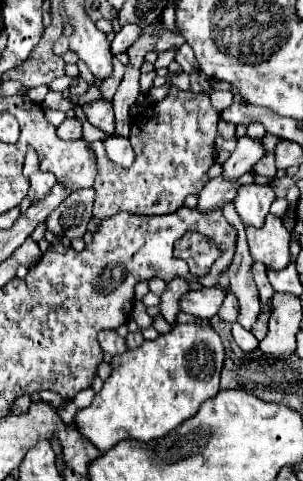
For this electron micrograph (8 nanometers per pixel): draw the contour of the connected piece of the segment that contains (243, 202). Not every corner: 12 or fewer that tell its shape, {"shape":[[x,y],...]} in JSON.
{"shape":[[260,184],[240,186],[234,198],[244,226],[262,228],[274,190]]}

